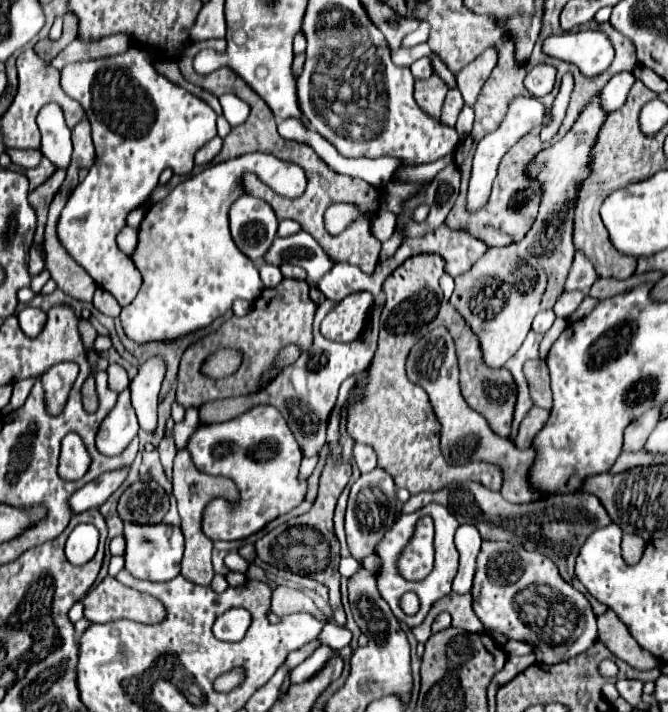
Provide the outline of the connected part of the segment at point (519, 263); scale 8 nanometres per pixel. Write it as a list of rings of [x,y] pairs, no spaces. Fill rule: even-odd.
[[[594,97],[566,137],[544,147],[532,161],[528,161],[524,173],[528,179],[538,181],[540,185],[540,205],[532,227],[520,241],[506,247],[488,249],[484,257],[474,263],[472,273],[464,273],[460,275],[460,281],[456,281],[450,303],[458,309],[472,333],[478,337],[480,351],[488,367],[502,367],[516,353],[530,331],[534,315],[540,311],[540,301],[548,287],[550,275],[568,275],[568,269],[572,267],[572,201],[578,197],[576,185],[588,173],[588,155],[604,119],[606,113],[600,109],[600,99]]]

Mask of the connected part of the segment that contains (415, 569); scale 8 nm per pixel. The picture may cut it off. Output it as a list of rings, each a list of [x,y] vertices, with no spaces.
[[[422,517],[416,523],[416,533],[412,535],[412,541],[404,547],[404,553],[400,553],[396,567],[400,569],[400,575],[408,581],[420,581],[428,576],[434,562],[434,525],[430,517]]]

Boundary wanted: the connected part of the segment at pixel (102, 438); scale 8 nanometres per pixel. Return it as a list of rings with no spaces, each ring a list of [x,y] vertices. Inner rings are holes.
[[[126,389],[118,395],[114,409],[102,421],[96,433],[96,449],[102,455],[114,457],[128,447],[128,443],[136,437],[136,433],[138,433],[138,421],[130,405],[130,393]]]

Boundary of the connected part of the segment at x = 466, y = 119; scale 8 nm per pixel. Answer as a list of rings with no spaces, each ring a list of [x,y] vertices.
[[[464,105],[461,112],[459,113],[455,128],[463,139],[467,137],[473,127],[474,122],[474,110],[468,105]]]

